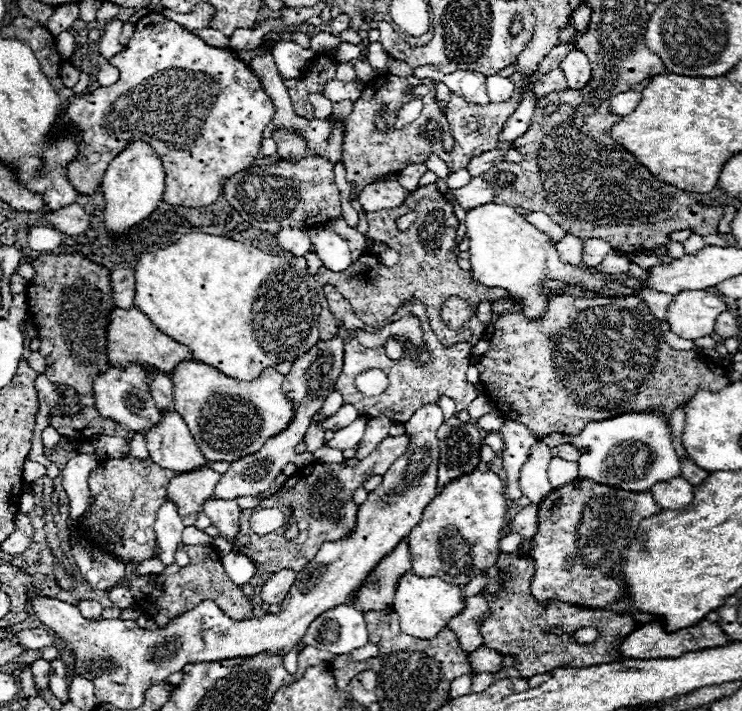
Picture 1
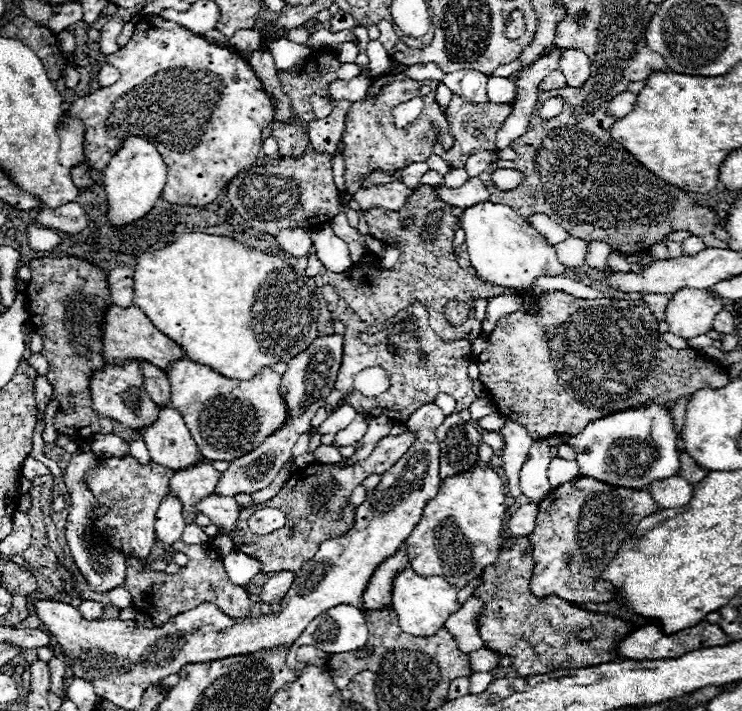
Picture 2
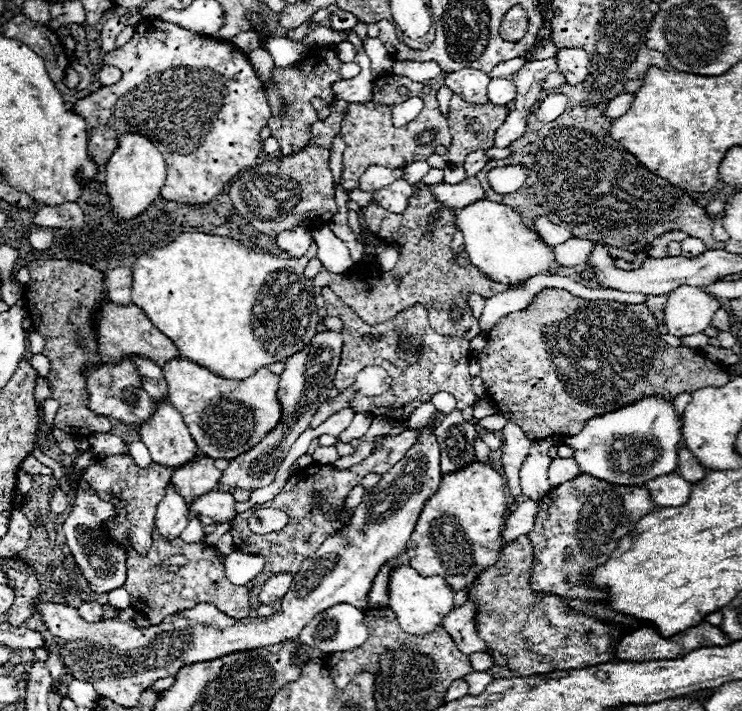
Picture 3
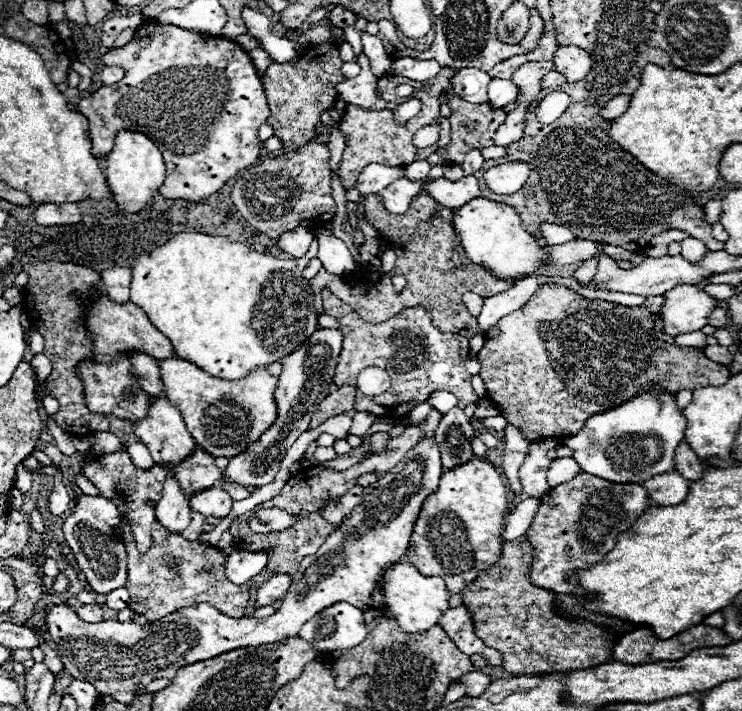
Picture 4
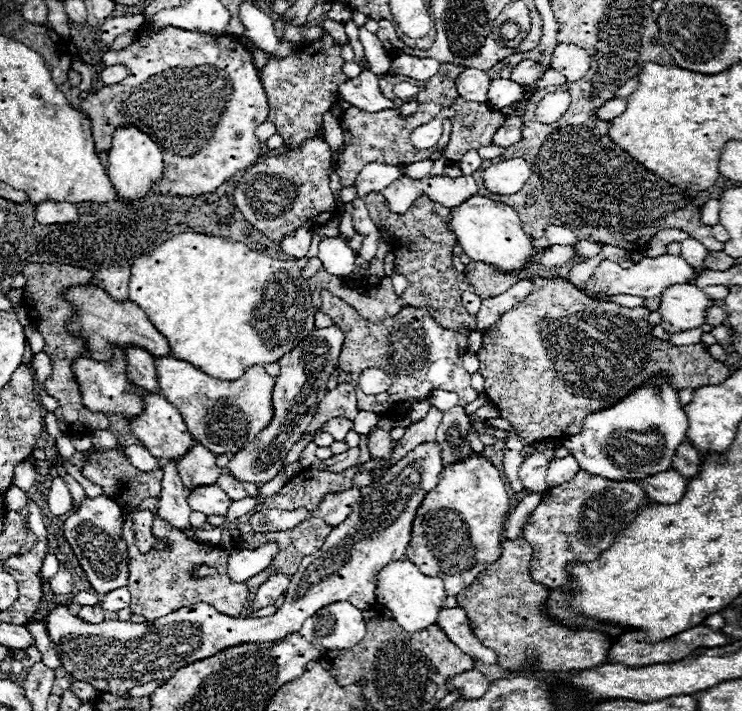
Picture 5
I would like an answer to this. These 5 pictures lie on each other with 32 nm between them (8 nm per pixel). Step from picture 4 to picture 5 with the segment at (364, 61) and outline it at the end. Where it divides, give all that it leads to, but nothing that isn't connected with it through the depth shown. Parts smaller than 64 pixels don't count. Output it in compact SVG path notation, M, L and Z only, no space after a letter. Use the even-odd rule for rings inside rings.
M363 58L363 70L360 76L344 82L338 88L340 98L348 100L352 106L362 108L364 112L380 112L394 108L394 102L388 100L378 86L378 76L372 74L368 68L366 58Z

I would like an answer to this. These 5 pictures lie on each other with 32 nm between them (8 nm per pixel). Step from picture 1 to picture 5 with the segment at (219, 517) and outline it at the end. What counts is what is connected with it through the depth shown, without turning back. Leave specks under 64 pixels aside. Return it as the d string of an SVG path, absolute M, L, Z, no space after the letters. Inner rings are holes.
M198 486L194 490L190 490L188 494L188 504L192 510L196 512L204 512L206 516L214 514L226 514L232 500L226 496L226 492L222 492L218 486Z

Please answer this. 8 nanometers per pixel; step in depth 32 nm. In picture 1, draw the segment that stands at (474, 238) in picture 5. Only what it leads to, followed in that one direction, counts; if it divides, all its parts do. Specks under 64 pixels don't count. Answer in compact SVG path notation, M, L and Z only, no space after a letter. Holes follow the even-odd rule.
M482 204L478 208L470 208L466 212L466 236L468 236L468 254L472 264L474 280L480 284L492 286L492 288L506 288L510 296L522 306L524 316L528 318L540 318L546 308L546 296L550 290L540 286L542 278L554 278L554 280L570 280L578 282L590 290L602 290L606 282L610 282L610 276L616 276L620 272L628 272L630 262L620 252L610 252L602 266L598 266L592 274L590 268L578 268L570 264L562 264L558 258L558 252L550 238L536 230L532 224L524 220L518 212L514 212L506 204Z

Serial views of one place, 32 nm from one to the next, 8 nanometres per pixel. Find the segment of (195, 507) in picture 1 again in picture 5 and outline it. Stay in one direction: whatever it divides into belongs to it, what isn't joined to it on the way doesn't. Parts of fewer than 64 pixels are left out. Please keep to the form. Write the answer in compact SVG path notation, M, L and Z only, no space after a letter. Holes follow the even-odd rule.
M194 442L194 448L182 456L178 462L178 474L188 490L200 486L200 484L214 484L218 476L222 474L222 468L216 466L216 454L206 450L202 442Z

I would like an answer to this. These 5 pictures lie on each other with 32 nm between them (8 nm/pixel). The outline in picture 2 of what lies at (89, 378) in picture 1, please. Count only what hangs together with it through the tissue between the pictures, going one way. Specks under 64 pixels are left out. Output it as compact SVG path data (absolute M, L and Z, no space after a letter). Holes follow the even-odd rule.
M36 258L30 262L30 270L32 278L26 284L24 296L32 326L44 338L44 350L40 354L50 364L46 378L54 388L54 398L60 402L54 428L72 438L110 434L112 420L90 408L92 400L88 388L90 374L104 366L100 354L100 324L106 306L112 304L106 272L78 258Z

